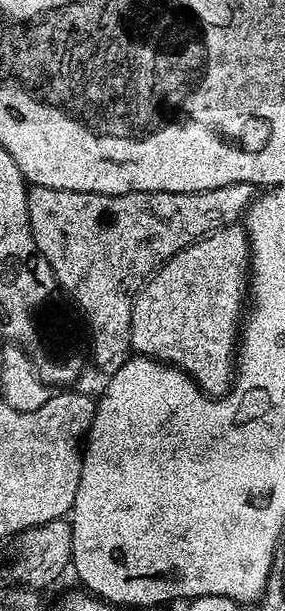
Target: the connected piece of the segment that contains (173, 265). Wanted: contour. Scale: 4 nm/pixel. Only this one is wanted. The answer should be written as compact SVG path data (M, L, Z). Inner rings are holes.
M238 224L216 229L170 257L141 286L131 308L131 351L183 371L209 397L227 393L248 298L248 236Z

